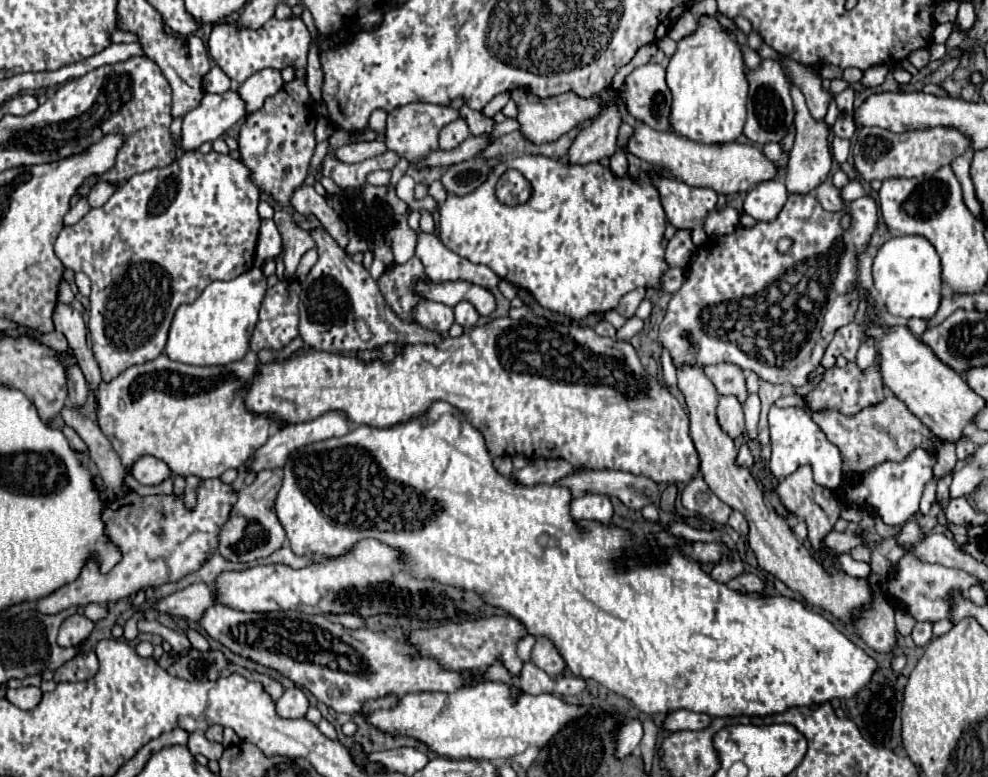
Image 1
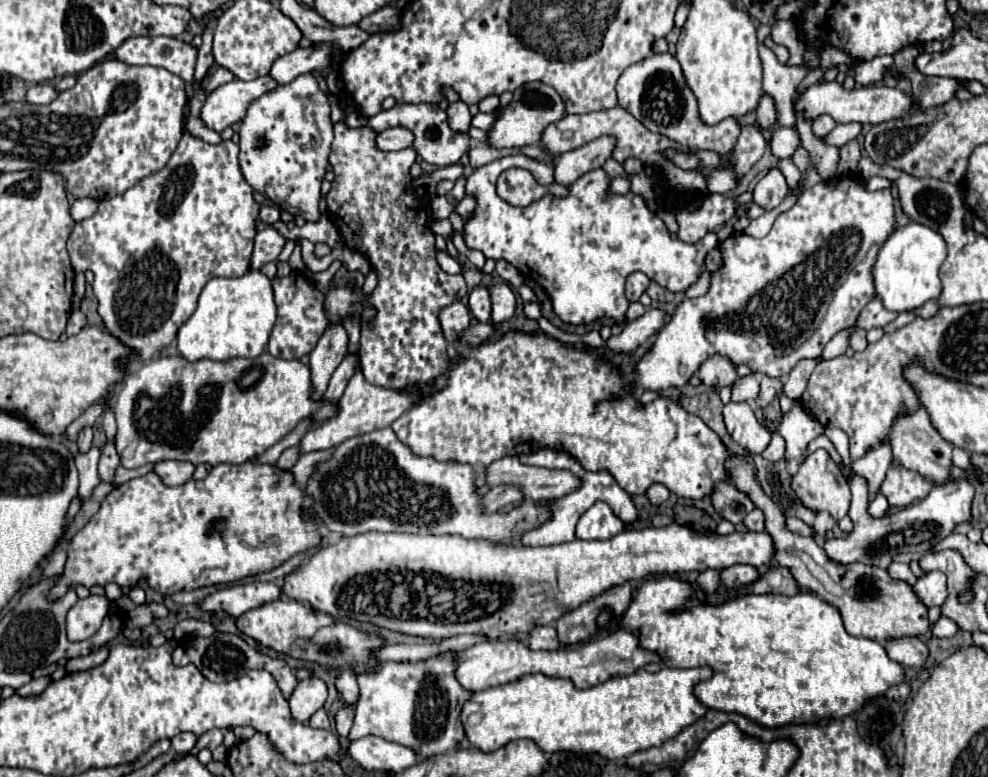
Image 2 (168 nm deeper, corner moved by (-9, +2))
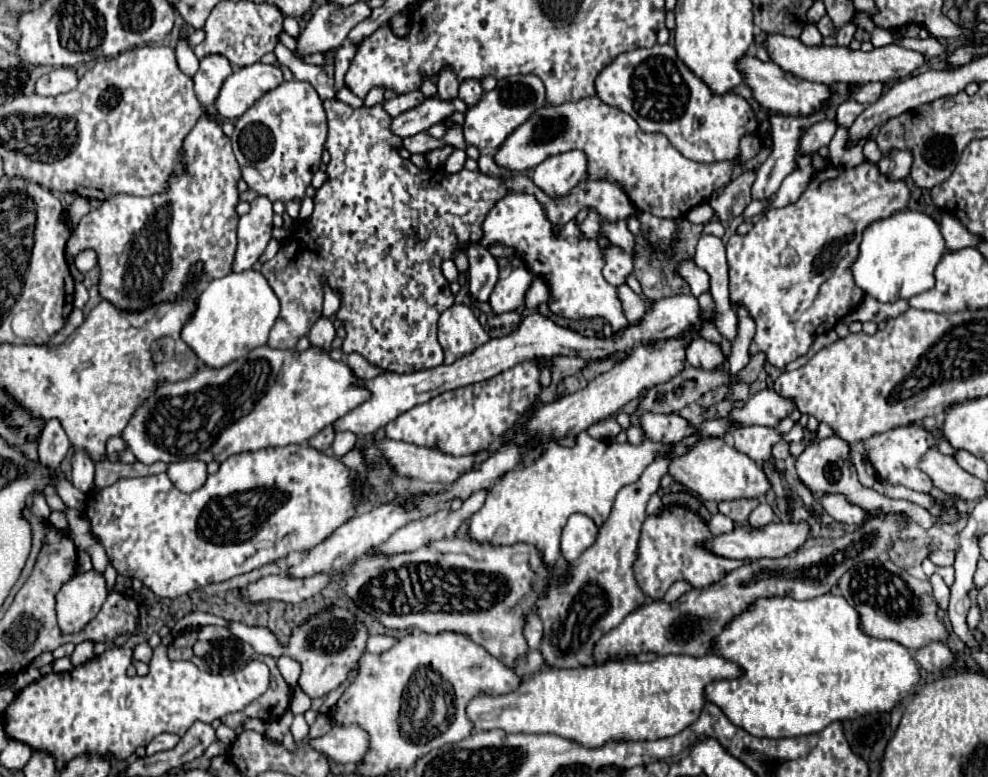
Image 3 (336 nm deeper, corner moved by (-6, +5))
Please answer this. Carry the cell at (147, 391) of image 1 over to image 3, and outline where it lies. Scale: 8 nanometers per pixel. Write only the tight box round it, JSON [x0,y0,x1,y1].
[121,345,371,465]

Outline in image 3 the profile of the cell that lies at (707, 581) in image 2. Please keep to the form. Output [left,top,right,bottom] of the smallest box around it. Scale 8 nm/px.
[663,581,693,603]

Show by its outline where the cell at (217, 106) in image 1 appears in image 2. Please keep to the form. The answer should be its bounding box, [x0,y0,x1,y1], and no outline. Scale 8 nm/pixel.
[202,76,276,132]

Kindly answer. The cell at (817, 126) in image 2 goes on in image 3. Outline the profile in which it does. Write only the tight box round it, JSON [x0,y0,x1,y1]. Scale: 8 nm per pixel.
[799,119,837,155]

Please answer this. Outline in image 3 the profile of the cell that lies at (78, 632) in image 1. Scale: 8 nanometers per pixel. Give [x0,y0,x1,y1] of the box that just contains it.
[55,569,107,633]

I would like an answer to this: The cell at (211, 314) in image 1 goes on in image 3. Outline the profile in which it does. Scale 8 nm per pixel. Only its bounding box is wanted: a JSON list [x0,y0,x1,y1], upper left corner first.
[183,269,279,367]

